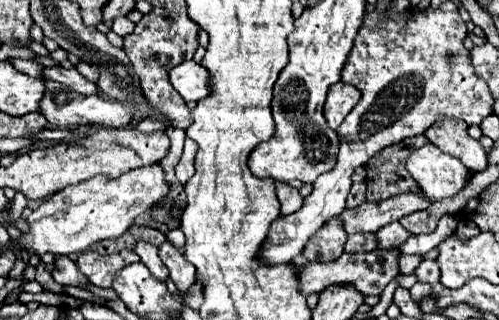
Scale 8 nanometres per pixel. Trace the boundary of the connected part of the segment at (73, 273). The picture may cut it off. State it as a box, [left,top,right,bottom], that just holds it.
[52,257,88,289]

